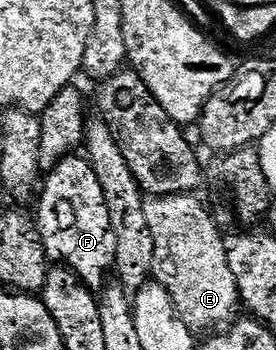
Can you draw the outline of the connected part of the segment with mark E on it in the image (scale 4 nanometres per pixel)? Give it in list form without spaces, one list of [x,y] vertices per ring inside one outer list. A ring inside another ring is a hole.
[[[192,193],[148,198],[152,207],[148,207],[146,223],[152,223],[150,231],[156,231],[155,282],[168,283],[170,297],[176,295],[173,303],[176,311],[192,332],[208,333],[213,329],[223,328],[223,323],[227,324],[236,315],[234,313],[236,307],[238,308],[238,292],[230,265],[227,264],[225,236],[220,235],[221,228],[213,212],[208,212]]]

